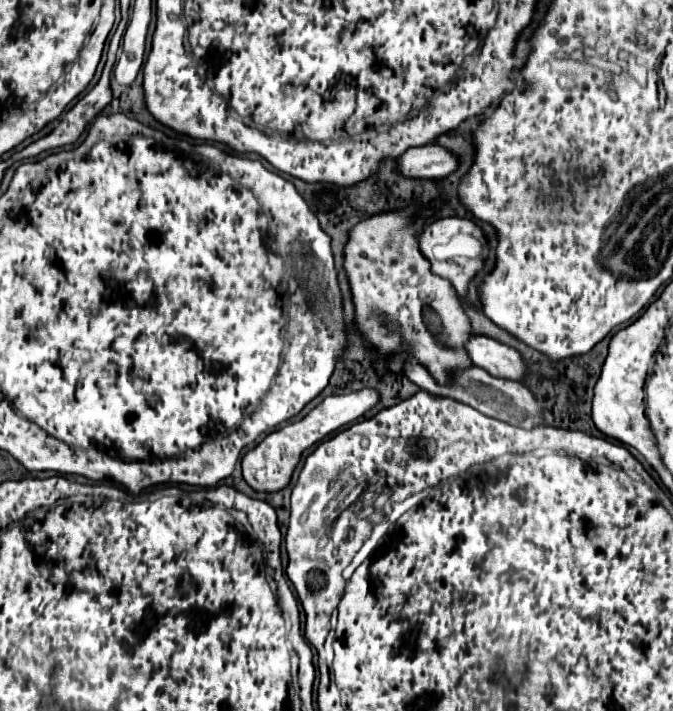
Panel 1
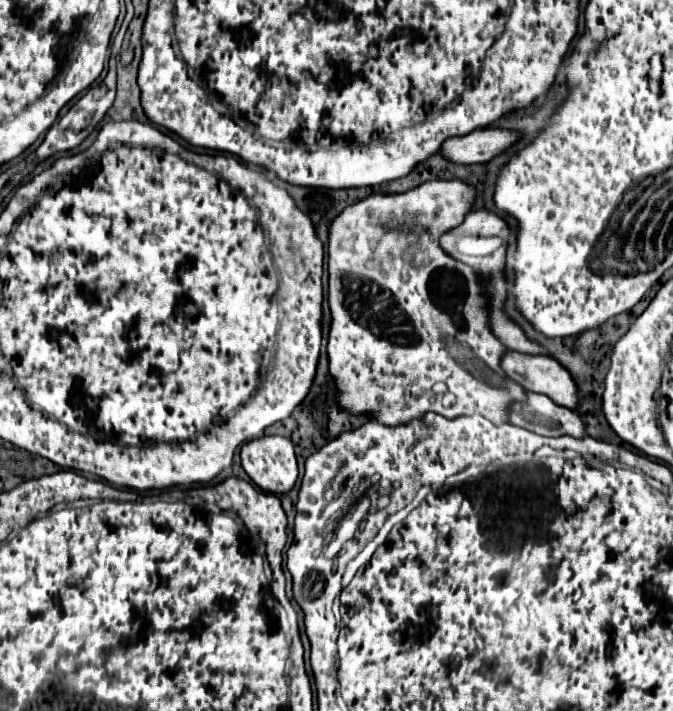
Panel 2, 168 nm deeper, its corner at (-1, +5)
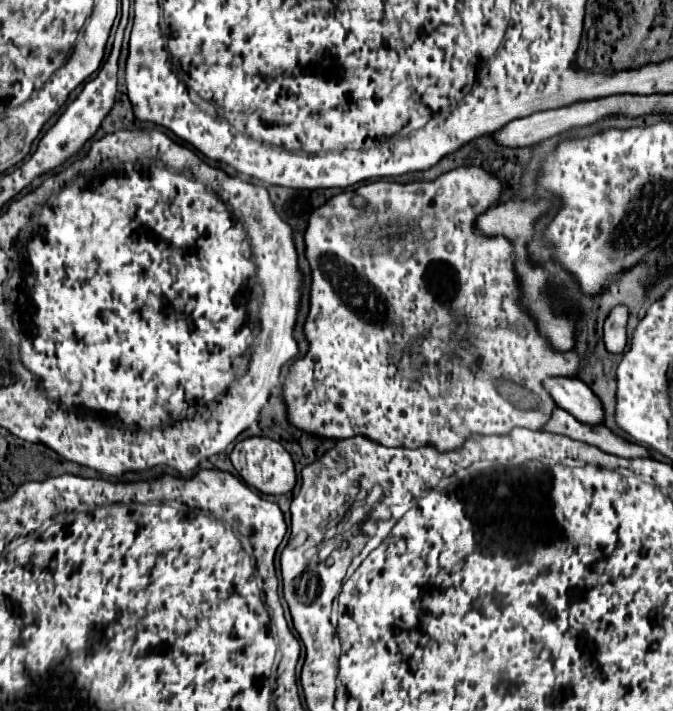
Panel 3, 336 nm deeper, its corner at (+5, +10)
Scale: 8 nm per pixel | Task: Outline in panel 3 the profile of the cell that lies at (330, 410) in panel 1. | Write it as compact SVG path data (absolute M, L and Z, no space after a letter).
M254 436L254 438L246 438L240 440L232 454L230 460L238 472L238 476L252 488L260 490L262 494L270 494L270 496L278 496L278 494L288 494L292 492L292 488L296 486L296 470L294 470L294 462L292 456L284 450L284 446L278 446L276 440L266 438L266 436Z

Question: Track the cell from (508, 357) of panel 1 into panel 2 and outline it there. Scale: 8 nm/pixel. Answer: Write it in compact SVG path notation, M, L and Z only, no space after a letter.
M508 349L502 355L502 371L526 391L548 395L562 407L576 409L576 385L570 373L552 357L526 355Z

